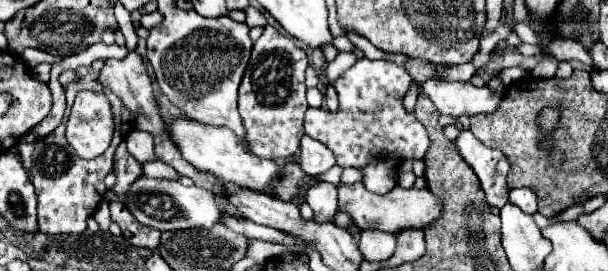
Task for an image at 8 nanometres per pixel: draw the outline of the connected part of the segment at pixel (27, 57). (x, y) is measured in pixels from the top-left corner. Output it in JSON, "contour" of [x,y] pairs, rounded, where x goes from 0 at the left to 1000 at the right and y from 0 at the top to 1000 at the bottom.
{"contour":[[[61,177],[41,181],[35,199],[33,218],[48,251],[54,251],[66,232],[81,232],[86,240],[97,221],[97,214],[92,218],[92,210],[81,192]]]}

